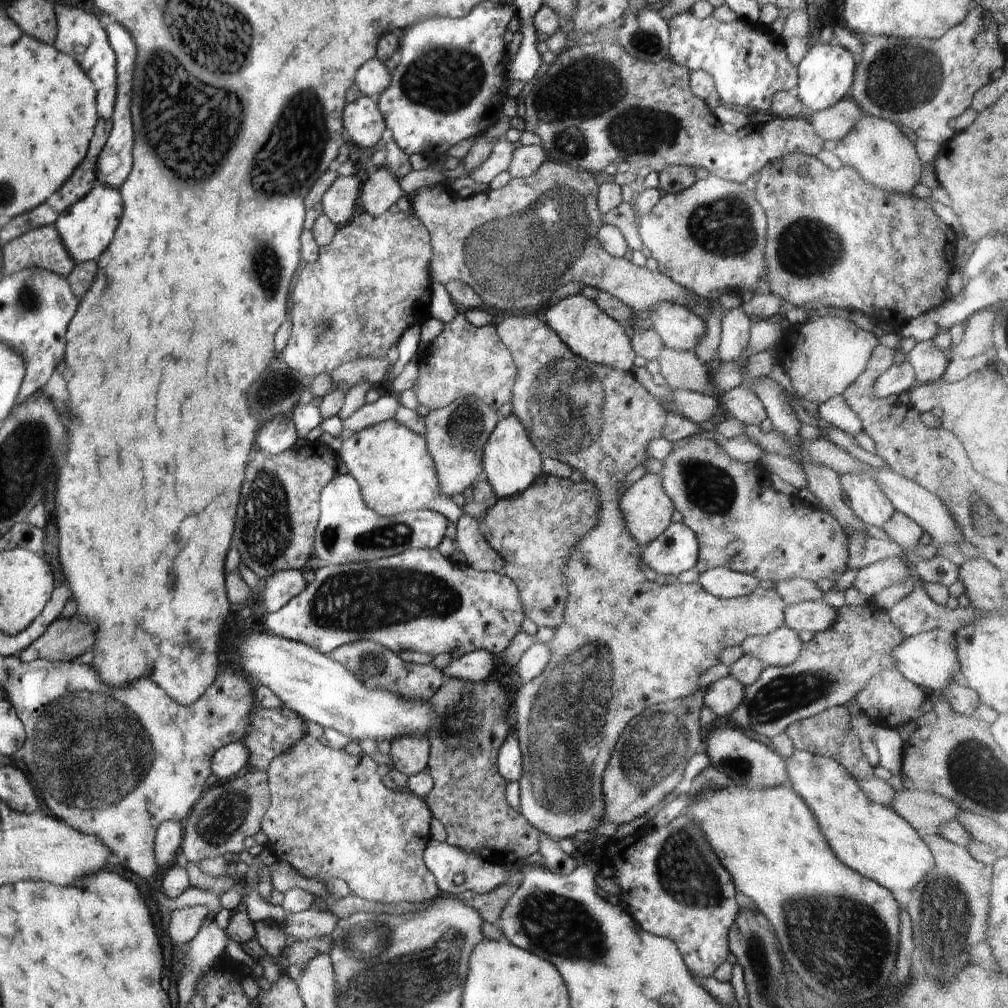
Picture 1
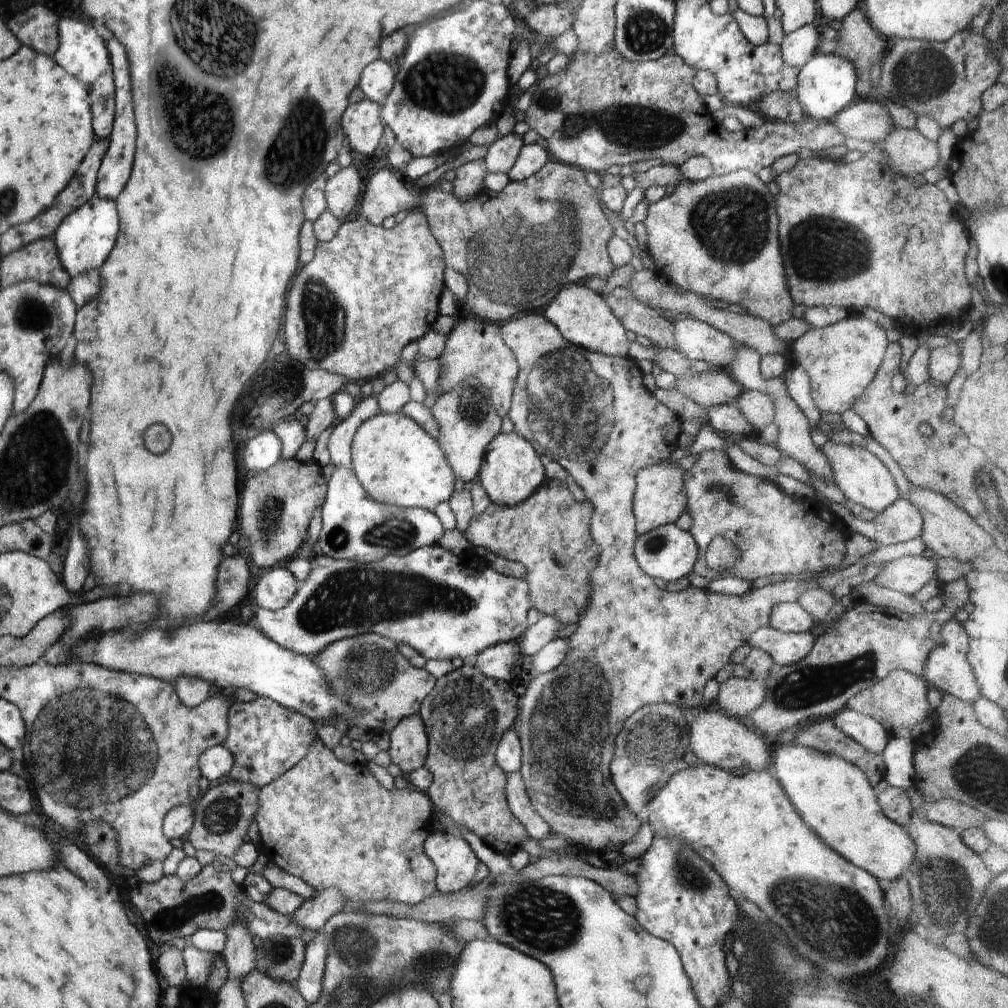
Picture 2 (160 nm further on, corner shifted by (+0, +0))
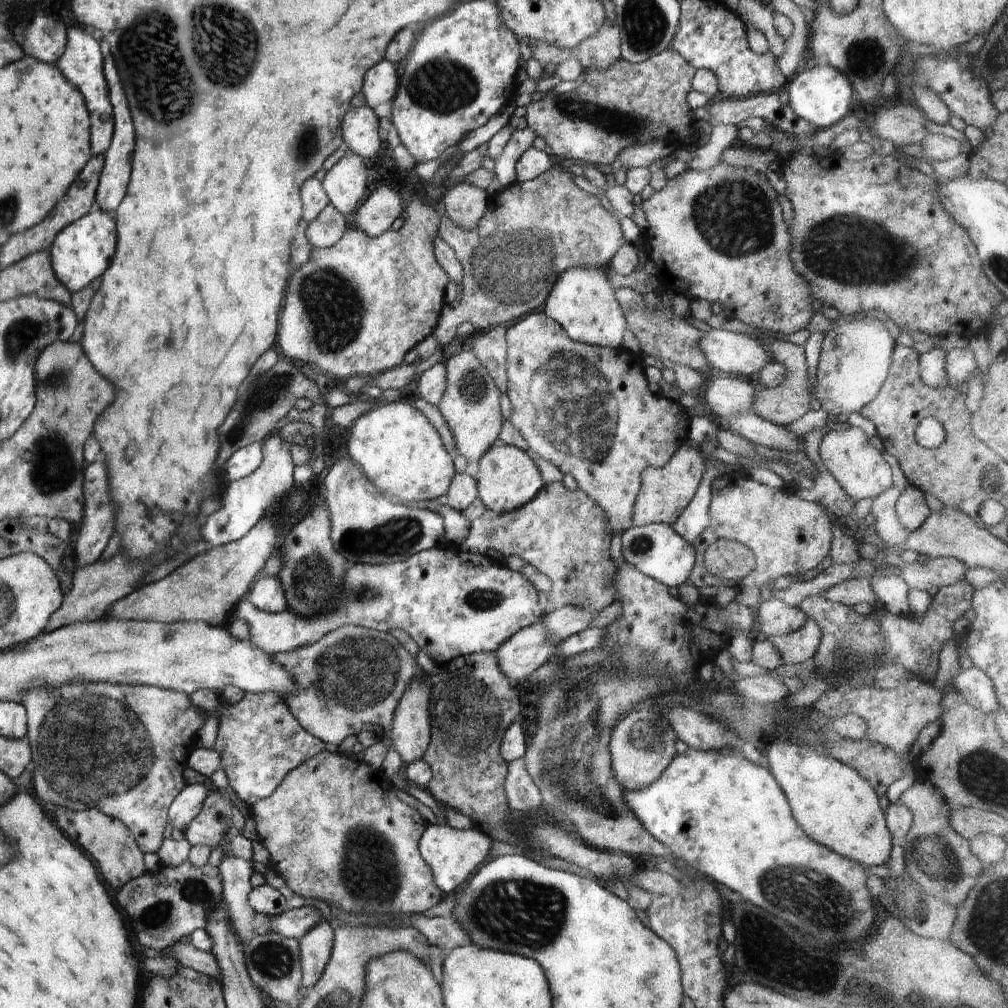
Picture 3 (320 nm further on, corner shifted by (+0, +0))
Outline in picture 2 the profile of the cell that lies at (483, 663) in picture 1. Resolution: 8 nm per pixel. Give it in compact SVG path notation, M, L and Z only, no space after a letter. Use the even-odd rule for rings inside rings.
M516 641L503 642L483 650L474 662L475 667L487 677L510 682L516 675L521 654Z

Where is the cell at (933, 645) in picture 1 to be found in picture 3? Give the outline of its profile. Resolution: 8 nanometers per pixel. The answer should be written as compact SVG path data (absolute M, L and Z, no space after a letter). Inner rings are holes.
M979 668L961 670L954 678L952 689L958 691L970 706L982 712L1002 710L992 679Z

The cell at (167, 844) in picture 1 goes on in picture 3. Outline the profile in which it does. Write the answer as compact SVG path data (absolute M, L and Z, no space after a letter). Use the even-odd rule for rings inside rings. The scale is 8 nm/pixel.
M187 783L169 806L168 823L184 830L198 816L209 792L202 783Z

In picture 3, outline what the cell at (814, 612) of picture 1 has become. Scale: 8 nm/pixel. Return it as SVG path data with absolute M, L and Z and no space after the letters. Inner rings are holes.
M778 598L764 601L755 609L758 632L762 632L768 640L796 632L808 619L803 610Z

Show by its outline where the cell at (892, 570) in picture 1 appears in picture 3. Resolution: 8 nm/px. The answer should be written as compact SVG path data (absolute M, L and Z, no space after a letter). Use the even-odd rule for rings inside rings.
M952 557L928 558L927 563L907 563L901 570L900 576L908 588L926 591L930 586L942 588L953 585L964 578L967 566Z

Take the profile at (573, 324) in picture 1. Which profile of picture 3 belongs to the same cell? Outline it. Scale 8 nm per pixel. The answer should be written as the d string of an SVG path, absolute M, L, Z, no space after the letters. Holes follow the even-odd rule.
M572 267L562 271L547 296L543 312L554 319L572 340L599 347L620 347L622 334L628 328L615 290L600 267Z

